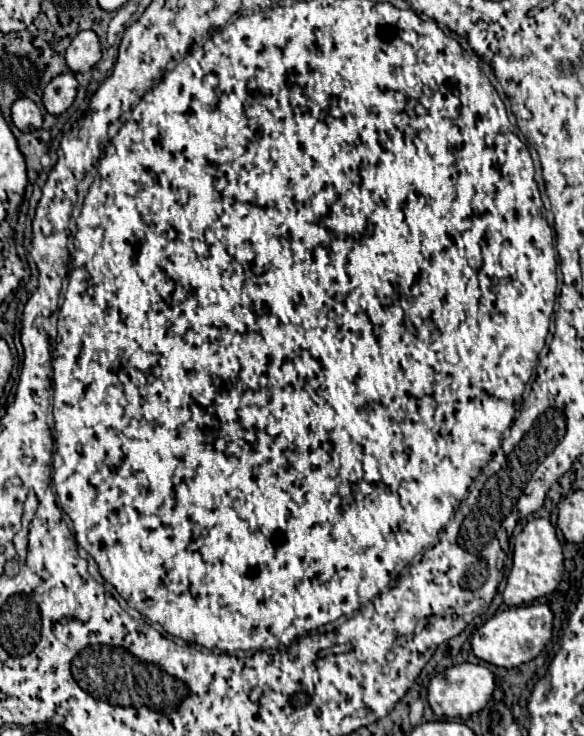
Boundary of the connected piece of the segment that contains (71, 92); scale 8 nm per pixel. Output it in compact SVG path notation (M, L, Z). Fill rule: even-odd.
M60 74L54 80L50 80L50 84L44 88L44 96L42 96L42 104L50 114L62 114L66 112L74 98L76 98L76 78L74 74Z

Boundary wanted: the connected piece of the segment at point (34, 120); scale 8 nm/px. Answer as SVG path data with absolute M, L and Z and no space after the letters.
M30 98L16 100L16 104L12 104L10 112L12 112L14 126L22 132L32 132L32 130L38 130L42 126L42 114Z

